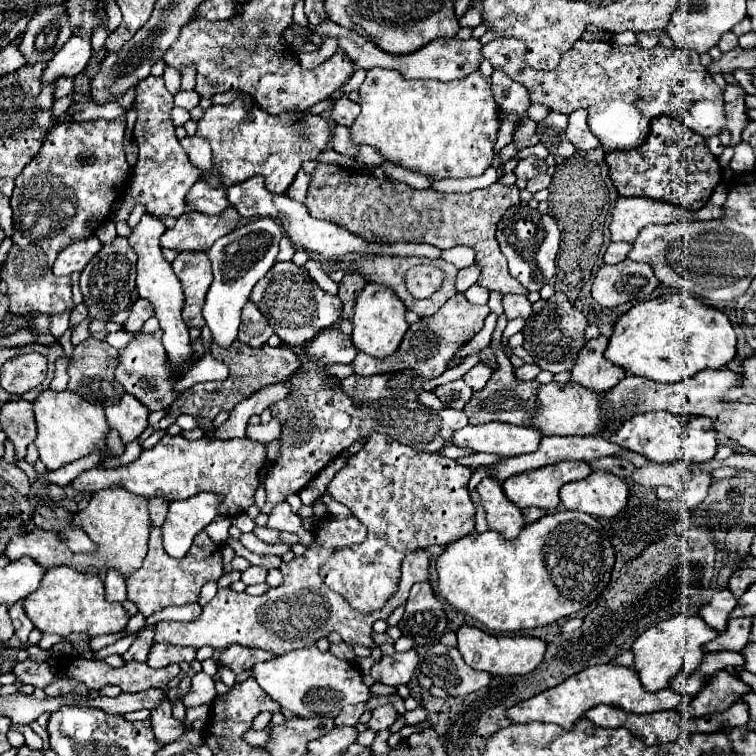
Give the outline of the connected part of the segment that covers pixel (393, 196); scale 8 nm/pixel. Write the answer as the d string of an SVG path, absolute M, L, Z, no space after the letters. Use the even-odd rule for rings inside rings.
M317 164L311 174L305 206L313 218L323 218L349 232L373 240L373 242L422 242L441 250L453 246L469 246L475 250L475 264L481 268L479 286L489 292L497 290L501 294L529 294L529 290L515 280L507 270L507 260L499 250L495 240L495 228L505 210L513 204L521 204L517 186L491 184L483 190L473 190L469 194L445 194L435 190L413 190L403 182L379 180L371 174L345 170L337 164ZM397 210L397 216L391 212Z

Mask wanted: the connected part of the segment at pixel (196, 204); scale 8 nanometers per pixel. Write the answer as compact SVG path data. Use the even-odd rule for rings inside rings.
M199 180L197 184L193 184L193 188L189 190L187 202L203 214L221 214L223 210L227 210L231 204L225 196L223 188L215 188L211 184L207 184L205 180Z

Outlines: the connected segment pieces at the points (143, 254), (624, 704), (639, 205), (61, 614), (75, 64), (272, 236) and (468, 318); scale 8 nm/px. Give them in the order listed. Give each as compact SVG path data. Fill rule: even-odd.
M145 214L141 218L141 222L131 230L131 236L127 240L133 246L135 254L139 256L137 258L137 292L139 292L141 298L145 298L153 304L155 318L159 320L159 326L163 330L163 348L167 352L167 362L169 362L171 368L177 368L177 370L171 370L171 380L177 382L187 372L185 362L189 362L195 352L193 352L193 346L191 346L189 328L181 318L181 310L183 310L183 302L185 302L181 282L177 280L171 264L161 254L161 244L159 244L161 232L165 232L163 222L155 216L151 216L151 214Z
M605 664L605 666L589 666L585 670L581 670L575 676L569 676L567 680L563 680L561 684L543 690L541 694L523 700L521 704L515 704L513 708L509 708L509 712L505 712L509 716L511 722L551 722L561 726L563 730L571 730L573 724L593 706L599 704L607 704L607 706L617 706L621 710L633 712L633 714L649 714L649 712L659 712L659 710L673 710L677 708L681 702L685 702L687 698L683 698L681 694L677 694L671 688L663 688L659 692L645 692L637 672L633 668L623 668L623 666L613 666L613 664Z
M619 198L613 210L611 240L635 242L641 228L649 224L671 224L679 220L713 220L723 214L723 208L705 204L701 210L685 210L675 204L651 198Z
M67 566L47 570L45 578L41 580L41 586L29 598L23 600L23 608L39 632L59 634L63 638L73 632L85 632L91 638L101 634L113 634L121 632L129 622L129 616L121 604L111 604L105 600L103 582L97 574L75 572Z
M71 36L71 40L53 56L53 60L47 64L43 72L43 82L55 82L63 76L73 78L77 76L89 62L91 58L91 42L81 38L81 36Z
M255 218L253 222L229 232L221 240L217 240L207 252L213 264L213 284L205 296L203 318L213 334L213 342L221 348L229 348L237 340L237 330L241 322L241 308L249 300L251 288L269 272L269 268L277 262L279 240L283 236L283 228L273 218Z
M455 294L431 318L421 318L419 322L411 324L403 338L401 348L389 358L373 358L369 354L359 352L353 362L355 372L361 376L373 376L373 374L391 374L399 370L419 370L419 374L425 380L437 378L447 370L447 362L453 358L453 354L483 328L483 322L489 312L491 310L487 306L475 306L467 302L463 294Z

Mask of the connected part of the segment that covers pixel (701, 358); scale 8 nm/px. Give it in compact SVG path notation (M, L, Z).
M677 292L677 294L665 294L649 302L641 302L633 306L627 314L623 314L613 326L613 336L609 338L605 358L625 368L625 372L629 374L637 374L655 382L673 384L673 382L687 380L689 376L695 376L705 368L713 368L713 370L725 368L735 358L735 344L737 344L737 338L735 338L733 326L723 312L703 306L701 300L689 294Z

